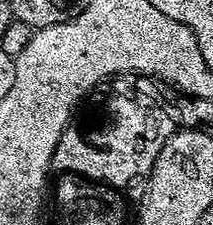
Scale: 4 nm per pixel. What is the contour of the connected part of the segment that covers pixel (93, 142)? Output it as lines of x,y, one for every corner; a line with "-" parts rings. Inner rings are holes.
129,74
129,92
125,96
123,94
115,96
115,92
111,88
105,89
111,92
111,108
113,108
107,128
103,128
99,132
91,132
91,134
85,132
85,136
79,136
77,130
62,131
61,140
57,140
57,148
51,157
51,164
60,175
74,175
83,180
102,182
103,185
112,188
124,188
123,186
129,185
130,182
135,182
138,178
146,179
150,175
160,148
171,139
173,124
171,124
169,116
163,112
161,104
157,102
157,94
149,92
153,88
143,86
143,76

